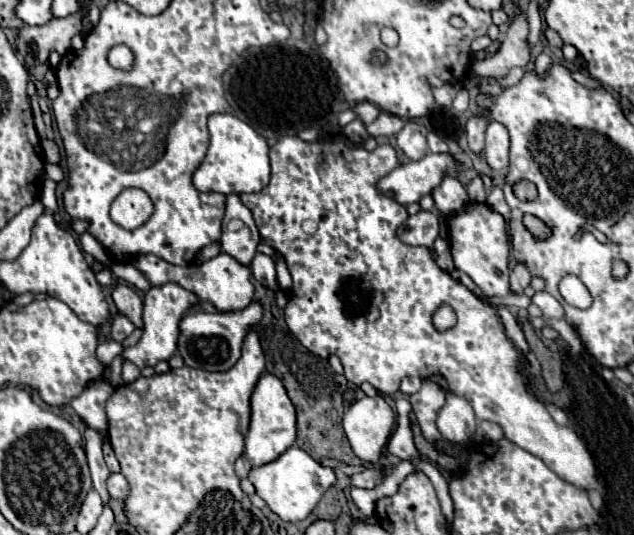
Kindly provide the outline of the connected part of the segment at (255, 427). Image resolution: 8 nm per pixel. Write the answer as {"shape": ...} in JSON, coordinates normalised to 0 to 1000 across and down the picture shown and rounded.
{"shape":[[[415,697],[396,738],[396,794],[386,813],[386,854],[396,869],[415,869],[437,858],[450,839],[465,828],[465,764],[462,753],[434,701]]]}

